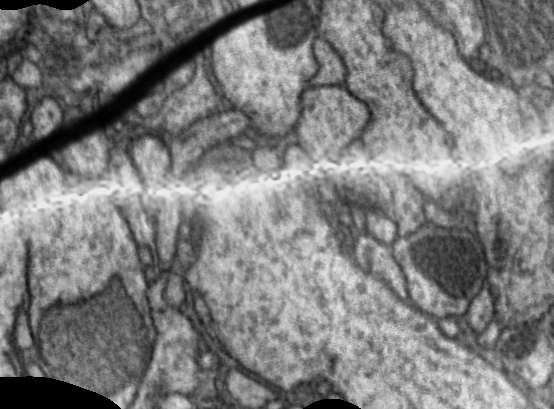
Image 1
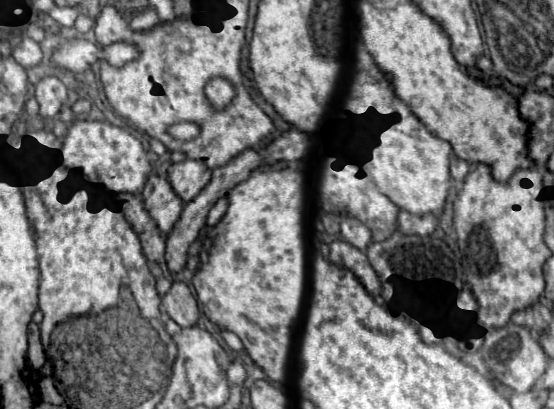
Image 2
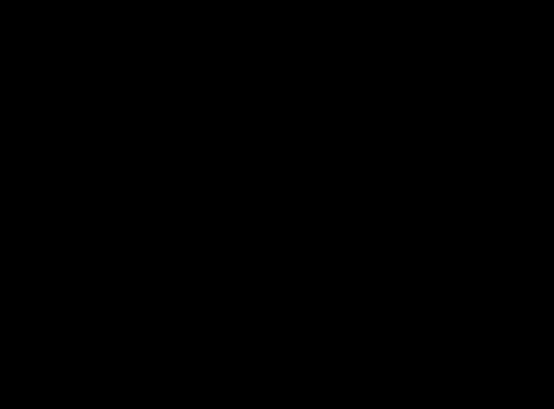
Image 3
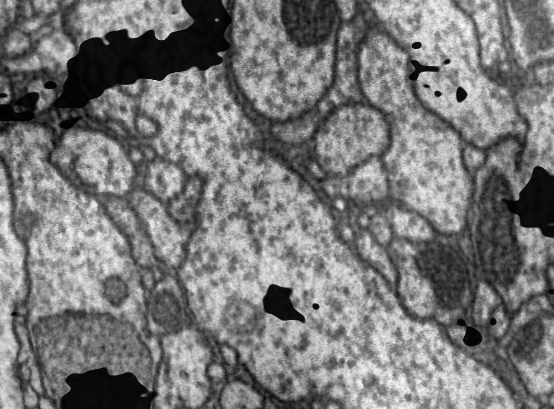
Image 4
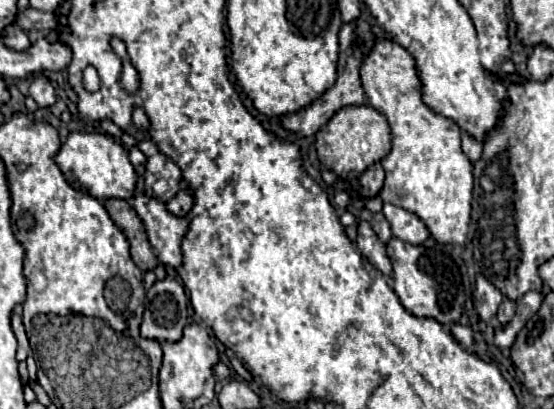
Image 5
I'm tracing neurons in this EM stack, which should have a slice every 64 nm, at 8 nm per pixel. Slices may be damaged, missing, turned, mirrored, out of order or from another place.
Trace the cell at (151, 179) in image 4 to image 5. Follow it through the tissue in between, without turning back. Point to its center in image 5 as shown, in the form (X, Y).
(157, 166)

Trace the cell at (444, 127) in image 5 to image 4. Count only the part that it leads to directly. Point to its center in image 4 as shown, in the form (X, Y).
(426, 171)

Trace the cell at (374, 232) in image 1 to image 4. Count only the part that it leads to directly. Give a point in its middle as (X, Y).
(381, 229)

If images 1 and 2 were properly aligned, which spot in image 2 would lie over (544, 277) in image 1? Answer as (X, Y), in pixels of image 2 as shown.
(527, 282)

